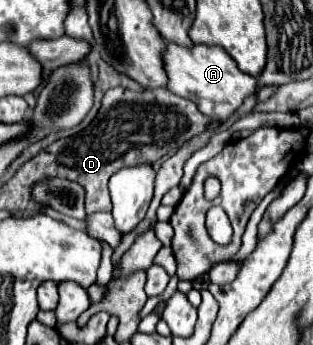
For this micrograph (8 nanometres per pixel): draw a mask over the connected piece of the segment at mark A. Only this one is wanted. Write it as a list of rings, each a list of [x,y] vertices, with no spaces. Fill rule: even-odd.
[[[168,44],[164,52],[164,64],[168,68],[168,90],[192,100],[204,116],[216,122],[226,122],[242,106],[242,102],[258,90],[256,78],[242,72],[234,58],[218,46],[200,44],[192,48],[180,48]]]

